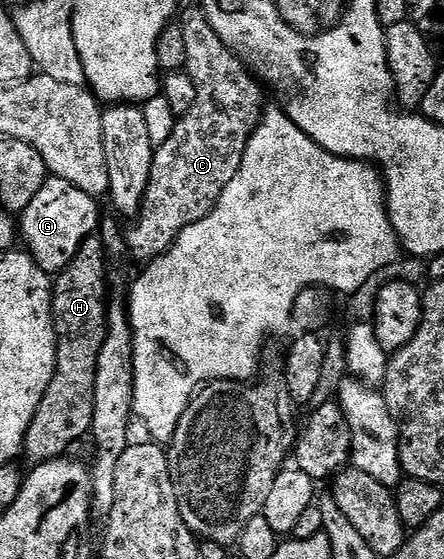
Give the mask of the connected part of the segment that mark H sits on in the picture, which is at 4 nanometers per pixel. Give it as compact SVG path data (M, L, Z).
M95 234L83 242L80 250L76 250L76 258L63 272L57 273L52 284L50 297L50 313L54 315L56 330L56 370L52 374L52 382L48 382L48 390L44 390L44 398L40 398L40 406L36 406L36 414L26 431L22 443L24 456L30 459L31 465L43 464L67 455L66 452L77 440L86 440L92 426L92 398L96 390L96 358L100 358L100 346L104 346L106 337L106 310L108 307L108 257L102 244L101 235Z

